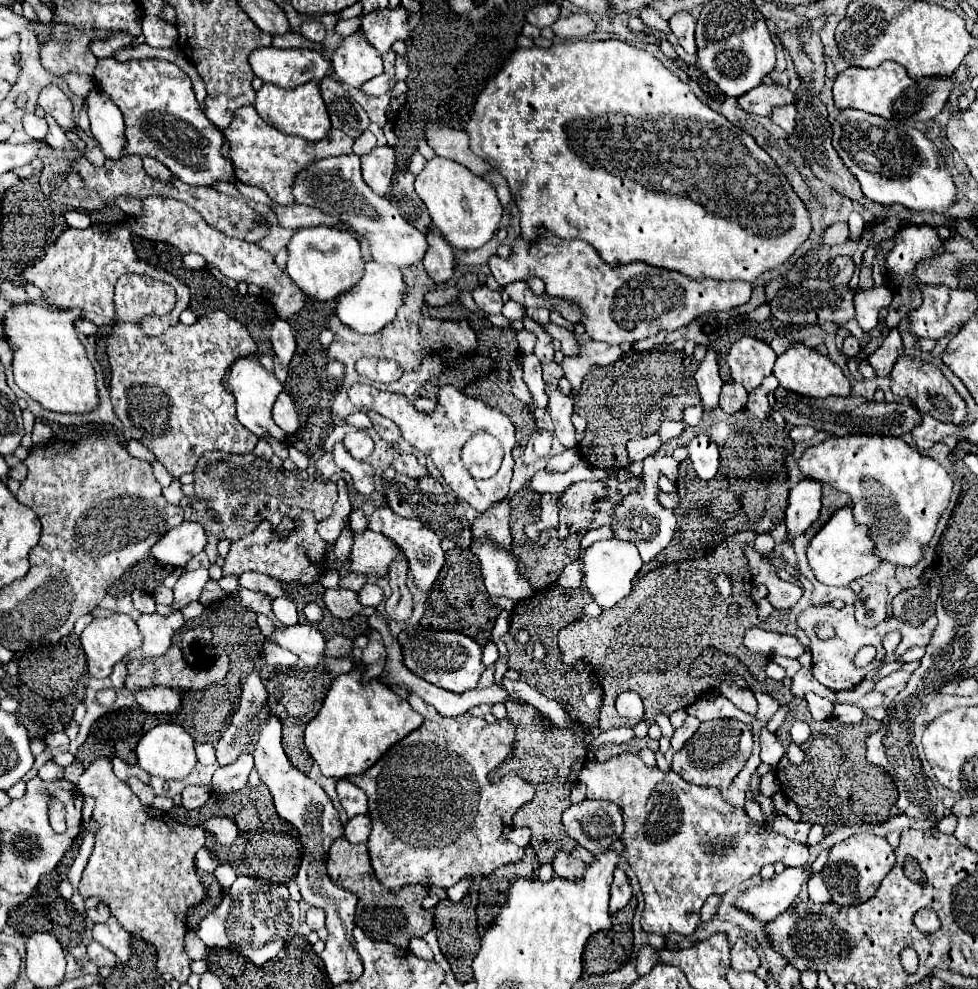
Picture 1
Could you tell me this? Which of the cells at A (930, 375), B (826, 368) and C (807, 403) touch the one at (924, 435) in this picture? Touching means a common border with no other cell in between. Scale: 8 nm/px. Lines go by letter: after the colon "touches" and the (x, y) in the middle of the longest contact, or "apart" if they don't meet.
A: touches (939, 420)
B: apart
C: touches (917, 424)

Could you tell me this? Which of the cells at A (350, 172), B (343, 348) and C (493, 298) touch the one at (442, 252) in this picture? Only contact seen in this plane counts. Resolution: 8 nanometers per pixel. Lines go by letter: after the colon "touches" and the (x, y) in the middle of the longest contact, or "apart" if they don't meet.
A: touches (427, 248)
B: touches (428, 274)
C: apart

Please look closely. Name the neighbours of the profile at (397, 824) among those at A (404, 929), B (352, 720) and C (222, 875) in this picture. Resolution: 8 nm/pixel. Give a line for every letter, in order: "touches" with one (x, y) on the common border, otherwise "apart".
A: touches (377, 877)
B: touches (395, 743)
C: apart

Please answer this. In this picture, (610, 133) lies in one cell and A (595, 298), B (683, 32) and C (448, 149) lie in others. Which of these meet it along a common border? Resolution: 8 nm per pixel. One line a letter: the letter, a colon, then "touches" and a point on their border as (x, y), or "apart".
A: touches (629, 262)
B: apart
C: touches (477, 154)

